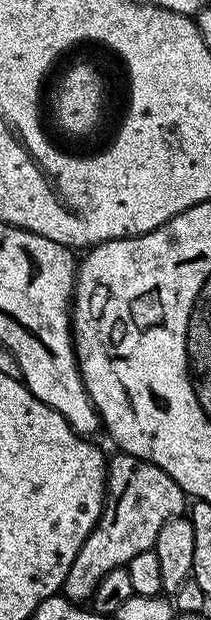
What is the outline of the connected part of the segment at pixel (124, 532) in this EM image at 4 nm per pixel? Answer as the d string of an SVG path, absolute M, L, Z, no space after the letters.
M128 453L114 455L106 465L104 509L86 543L82 543L74 563L70 563L70 575L64 580L62 593L69 601L87 602L102 575L125 568L134 555L142 555L142 551L153 548L158 531L162 531L162 523L181 516L186 509L185 493L161 468Z

